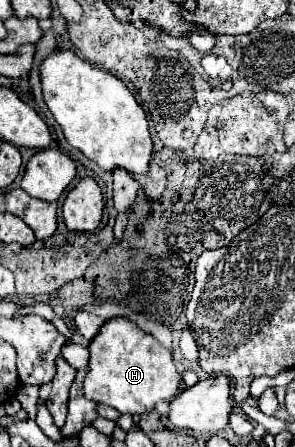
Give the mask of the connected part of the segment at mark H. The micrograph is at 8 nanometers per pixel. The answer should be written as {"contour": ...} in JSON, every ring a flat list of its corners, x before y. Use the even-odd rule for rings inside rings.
{"contour":[[111,318,107,320,99,334,93,338,93,342,89,344,89,370,85,376,85,386,83,392,89,400,93,402,103,402,107,406,113,406,119,412,127,412,127,414,145,414,155,410,157,402,163,400,171,400,177,394,177,386,181,376,177,374,175,368,175,360,171,356,171,352,167,348,163,348,151,334,143,332,137,324,129,322,127,318]]}

